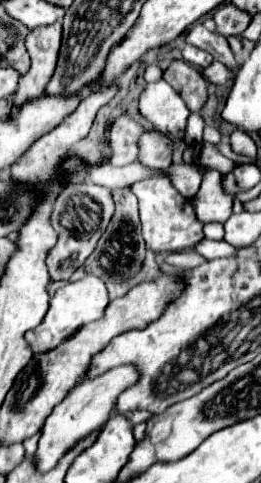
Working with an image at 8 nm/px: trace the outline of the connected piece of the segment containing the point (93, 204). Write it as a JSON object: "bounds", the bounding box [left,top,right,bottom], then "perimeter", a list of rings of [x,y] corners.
{"bounds":[46,183,114,281],"perimeter":[[[76,183],[76,185],[68,185],[58,195],[52,211],[52,227],[58,233],[58,243],[48,253],[46,259],[50,277],[54,281],[68,281],[70,275],[86,261],[86,257],[94,251],[98,239],[106,231],[112,213],[114,213],[114,201],[110,189],[106,187],[94,183]]]}

